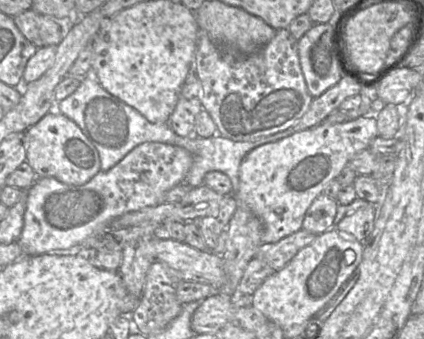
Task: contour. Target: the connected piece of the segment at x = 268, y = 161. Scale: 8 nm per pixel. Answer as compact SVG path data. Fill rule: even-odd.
M369 114L360 116L356 119L352 119L351 121L344 122L344 123L336 123L336 124L318 124L314 127L298 131L293 133L292 135L285 137L281 140L270 142L258 146L251 150L242 160L240 169L239 169L239 186L238 190L234 195L238 203L245 204L249 207L252 213L259 218L262 223L262 234L261 234L261 242L262 243L276 243L280 239L291 235L302 228L302 222L305 216L305 213L313 200L323 192L326 184L335 179L339 173L343 170L343 168L348 164L349 160L358 152L368 149L372 140L378 136L377 132L377 123L375 119L375 114Z

